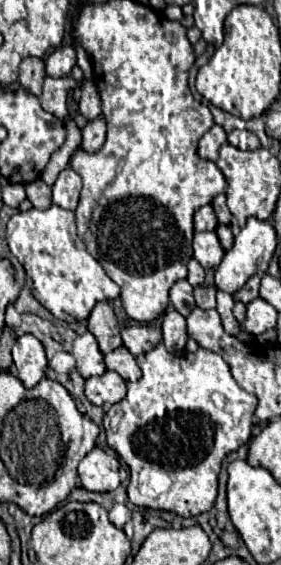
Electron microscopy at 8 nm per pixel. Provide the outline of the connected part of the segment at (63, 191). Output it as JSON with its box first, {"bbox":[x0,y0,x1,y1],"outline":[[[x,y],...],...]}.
{"bbox":[53,166,81,210],"outline":[[[67,166],[53,184],[53,204],[65,210],[75,210],[79,202],[79,192],[81,192],[81,176],[71,166]]]}

